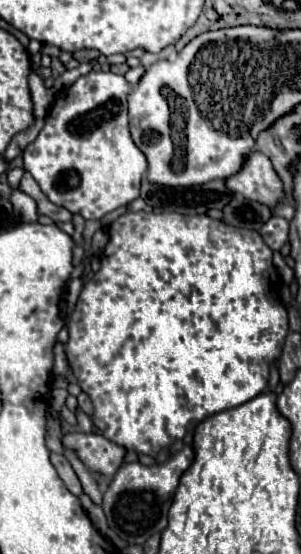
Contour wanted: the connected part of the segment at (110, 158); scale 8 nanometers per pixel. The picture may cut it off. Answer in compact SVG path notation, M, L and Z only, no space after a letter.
M91 71L57 97L37 139L23 151L25 171L33 175L51 203L63 205L83 219L101 219L139 197L147 159L129 133L129 91L131 85L123 75Z

